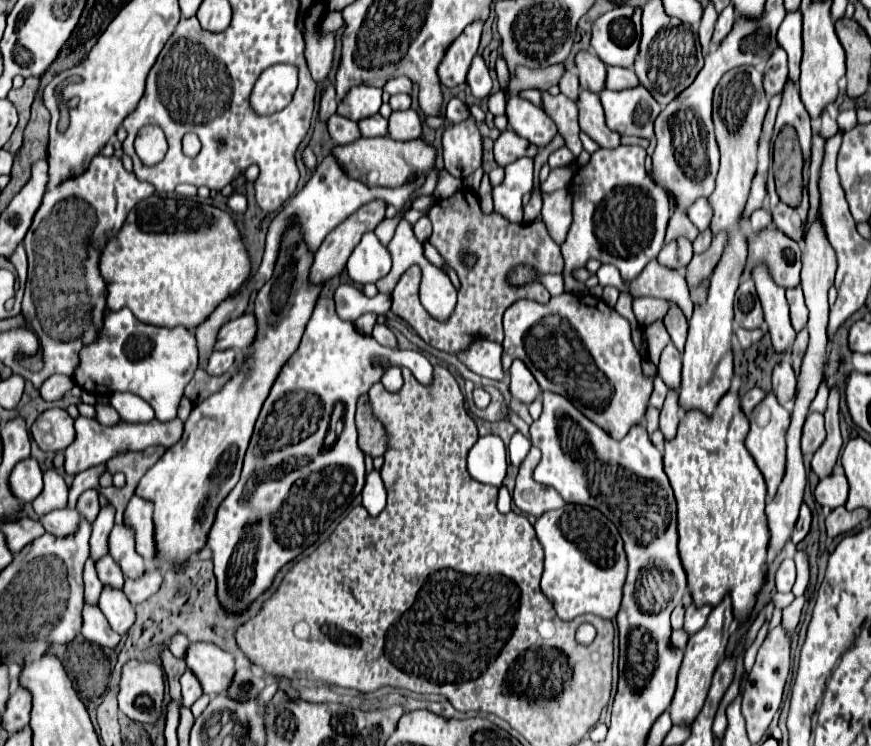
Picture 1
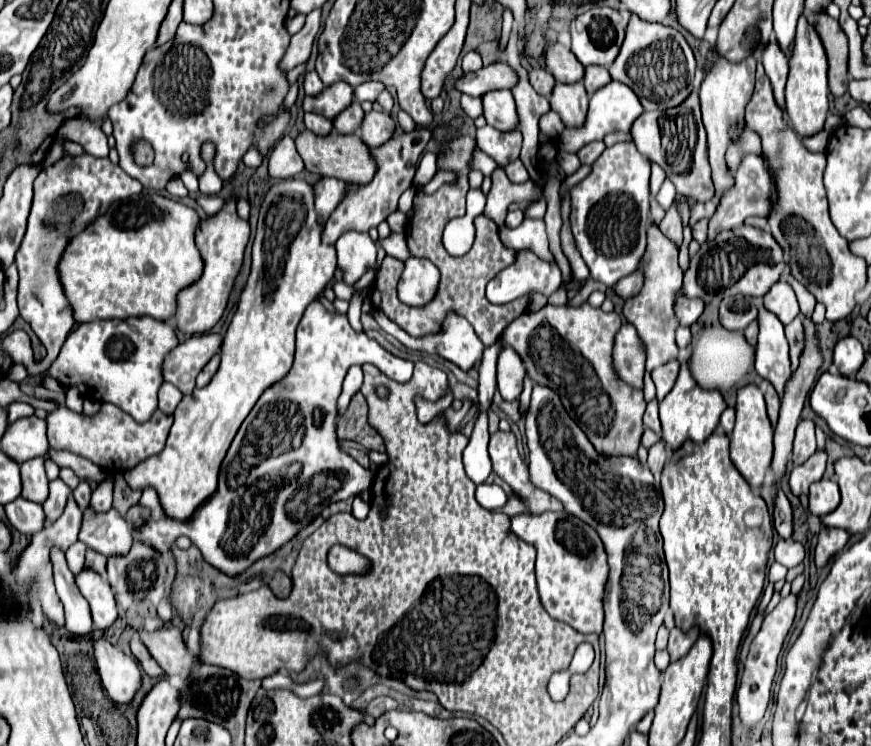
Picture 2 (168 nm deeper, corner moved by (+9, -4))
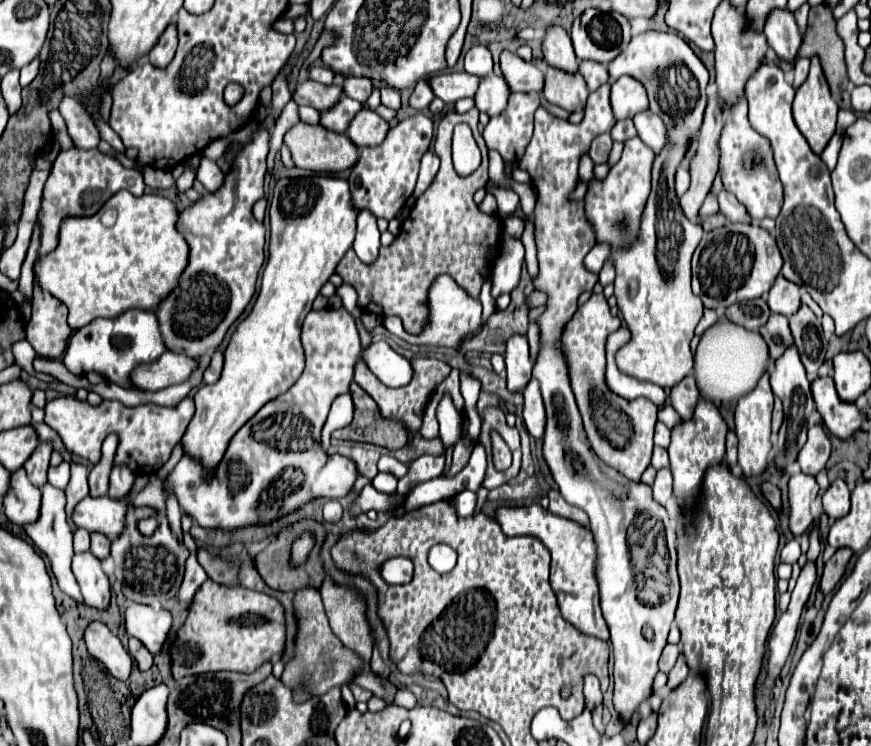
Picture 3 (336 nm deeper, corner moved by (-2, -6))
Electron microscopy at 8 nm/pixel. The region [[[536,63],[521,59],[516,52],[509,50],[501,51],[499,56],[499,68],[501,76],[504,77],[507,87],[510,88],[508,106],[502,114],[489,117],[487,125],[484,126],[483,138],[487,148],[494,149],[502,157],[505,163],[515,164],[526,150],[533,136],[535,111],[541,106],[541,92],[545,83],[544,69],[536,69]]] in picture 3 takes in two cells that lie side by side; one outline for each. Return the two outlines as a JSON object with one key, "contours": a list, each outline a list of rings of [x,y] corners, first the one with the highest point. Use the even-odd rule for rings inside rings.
{"contours":[[[[501,51],[499,68],[511,92],[534,91],[541,94],[545,83],[544,69],[536,69],[536,63],[521,59],[516,52]]],[[[510,92],[508,106],[502,114],[489,117],[487,125],[484,126],[483,138],[487,148],[494,149],[502,157],[505,163],[515,164],[526,150],[533,136],[535,111],[541,106],[541,94],[529,92]]]]}

